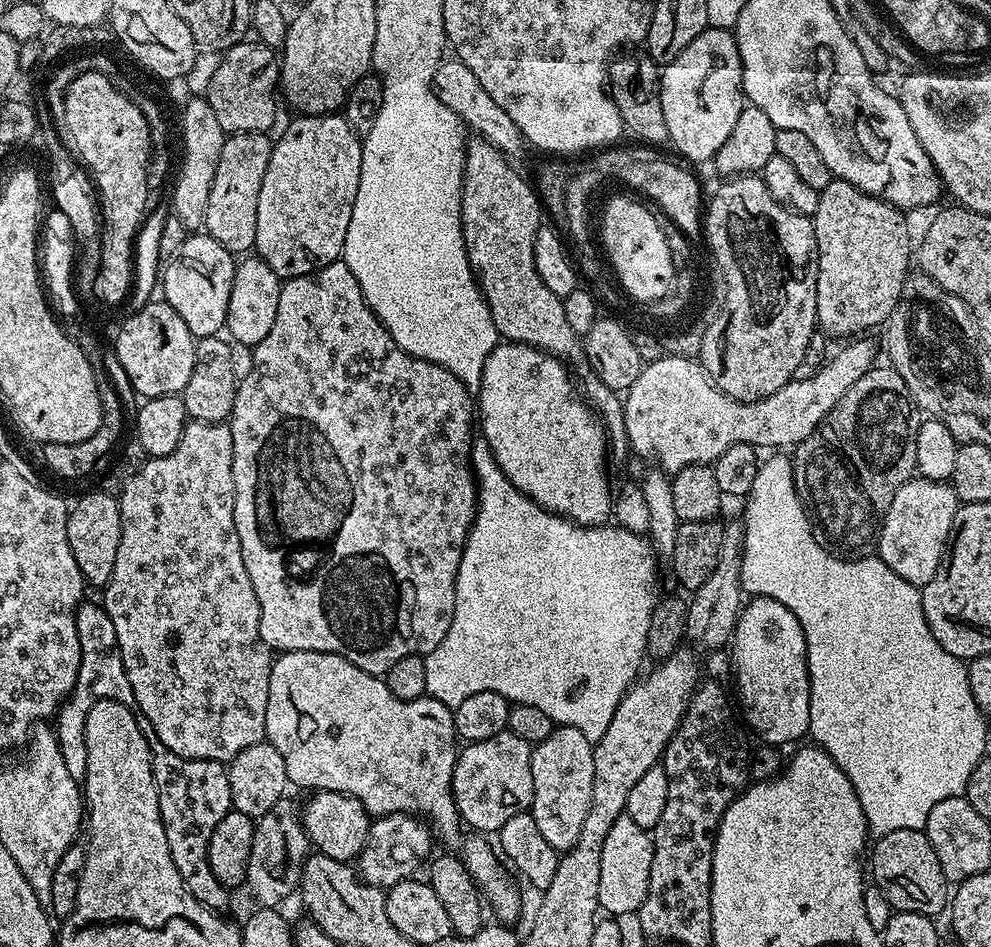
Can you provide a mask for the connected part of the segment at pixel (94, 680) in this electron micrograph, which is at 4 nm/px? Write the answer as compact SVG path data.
M81 603L80 609L76 612L78 642L80 643L80 669L78 670L78 678L72 688L72 693L60 705L60 711L54 717L54 731L58 746L62 750L62 762L66 762L66 771L70 773L70 778L74 778L77 782L83 781L83 776L80 775L80 734L84 731L86 714L90 714L90 706L94 706L94 702L98 702L99 700L116 700L120 704L129 706L135 705L136 702L134 694L130 690L130 682L124 669L122 654L118 650L118 638L114 634L114 622L110 622L106 610L99 603L88 603Z

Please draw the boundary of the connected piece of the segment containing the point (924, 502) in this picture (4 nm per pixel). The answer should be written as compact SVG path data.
M923 478L907 480L898 494L894 494L894 502L890 502L890 510L886 510L884 523L880 525L880 560L886 562L898 578L906 578L906 582L915 588L923 589L944 563L944 552L948 548L957 507L957 494L951 483Z

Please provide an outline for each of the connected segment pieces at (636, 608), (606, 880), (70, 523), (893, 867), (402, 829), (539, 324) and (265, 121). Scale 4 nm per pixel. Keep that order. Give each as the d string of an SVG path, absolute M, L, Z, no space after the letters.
M484 442L472 445L472 471L476 473L478 485L478 503L476 520L468 531L468 540L464 544L462 562L458 566L456 579L456 601L454 602L454 618L450 622L450 630L446 630L446 638L424 656L426 666L426 693L442 702L446 707L456 709L470 694L493 692L502 694L512 704L535 706L542 710L553 725L582 730L590 741L597 741L606 734L610 727L610 718L614 718L614 710L618 710L618 702L627 694L641 671L640 663L646 660L647 631L650 627L651 615L658 601L656 594L656 562L658 555L647 535L631 532L619 526L585 526L573 524L555 512L548 512L541 504L536 504L529 496L517 490L510 478L500 468L491 449Z
M628 815L619 816L606 834L602 845L601 870L599 871L598 902L605 913L635 913L648 897L650 890L650 866L654 862L652 832L638 826L634 818Z
M99 490L78 497L76 504L74 500L68 510L66 538L70 542L70 550L74 550L74 562L78 562L78 570L82 570L85 581L91 587L93 584L96 590L103 589L114 570L114 558L118 558L118 542L122 538L119 499Z
M894 830L894 834L881 836L875 843L870 848L870 880L882 890L882 894L886 894L890 906L898 912L939 917L939 912L943 908L945 911L950 904L950 882L942 874L942 866L938 866L938 854L934 854L934 846L930 846L926 833L922 830Z
M411 813L377 817L370 825L368 838L356 860L361 879L385 890L402 880L409 879L420 862L429 854L432 846L429 825Z
M473 139L466 149L466 183L460 217L472 273L490 306L497 337L541 348L571 365L579 381L579 391L604 426L609 461L613 465L624 464L628 456L633 455L633 450L626 434L623 399L593 372L581 337L570 330L570 322L566 322L563 299L554 295L546 282L538 278L538 266L534 266L534 238L542 227L542 205L537 189L524 181L516 167L486 139Z
M241 42L220 57L220 65L214 73L206 95L214 115L222 126L225 134L233 132L267 132L274 119L275 108L278 105L278 85L280 82L280 62L277 53L259 42Z

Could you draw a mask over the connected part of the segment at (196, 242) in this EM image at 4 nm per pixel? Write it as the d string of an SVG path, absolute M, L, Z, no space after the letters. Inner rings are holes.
M207 234L189 235L188 240L182 246L182 250L178 250L178 254L171 257L163 265L162 290L164 286L164 293L162 293L162 299L164 303L170 305L175 310L178 318L182 318L182 322L186 322L186 326L193 338L215 336L227 325L228 307L230 306L230 286L234 286L236 265L237 261L234 259L233 253L227 252L216 239Z

